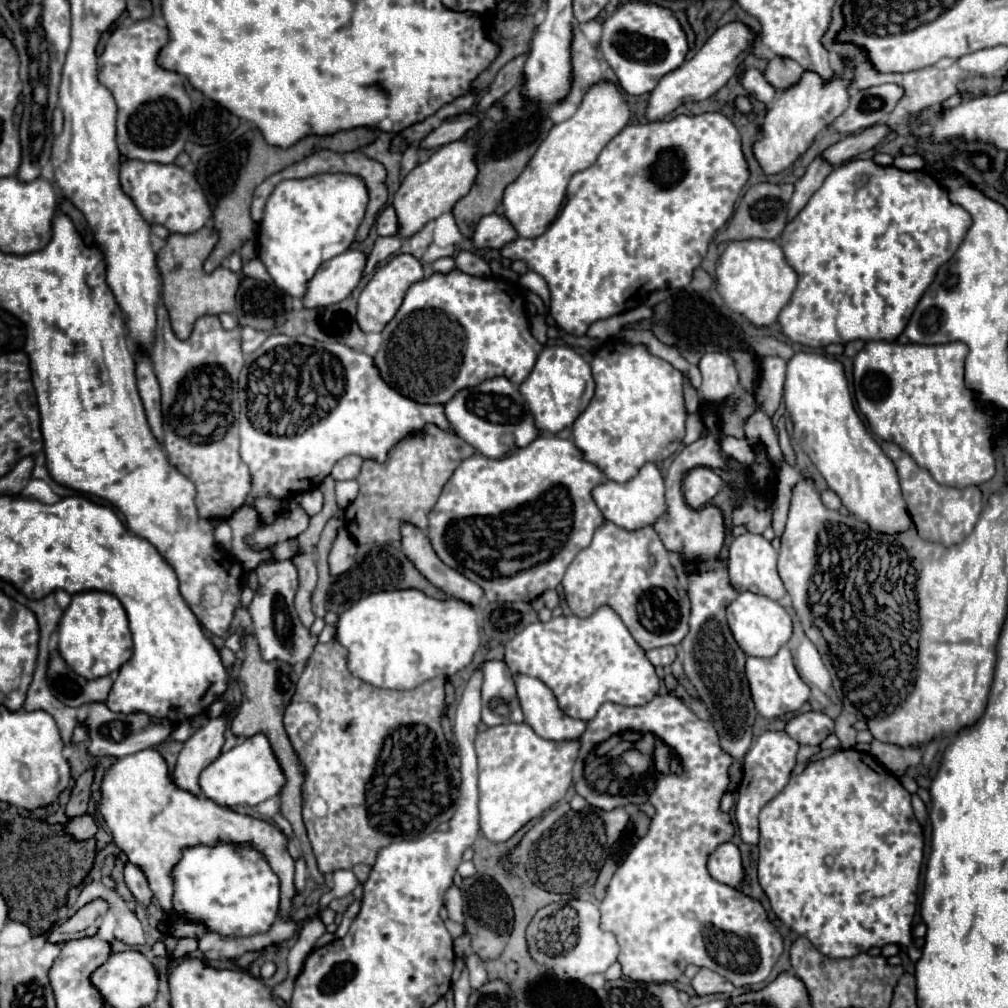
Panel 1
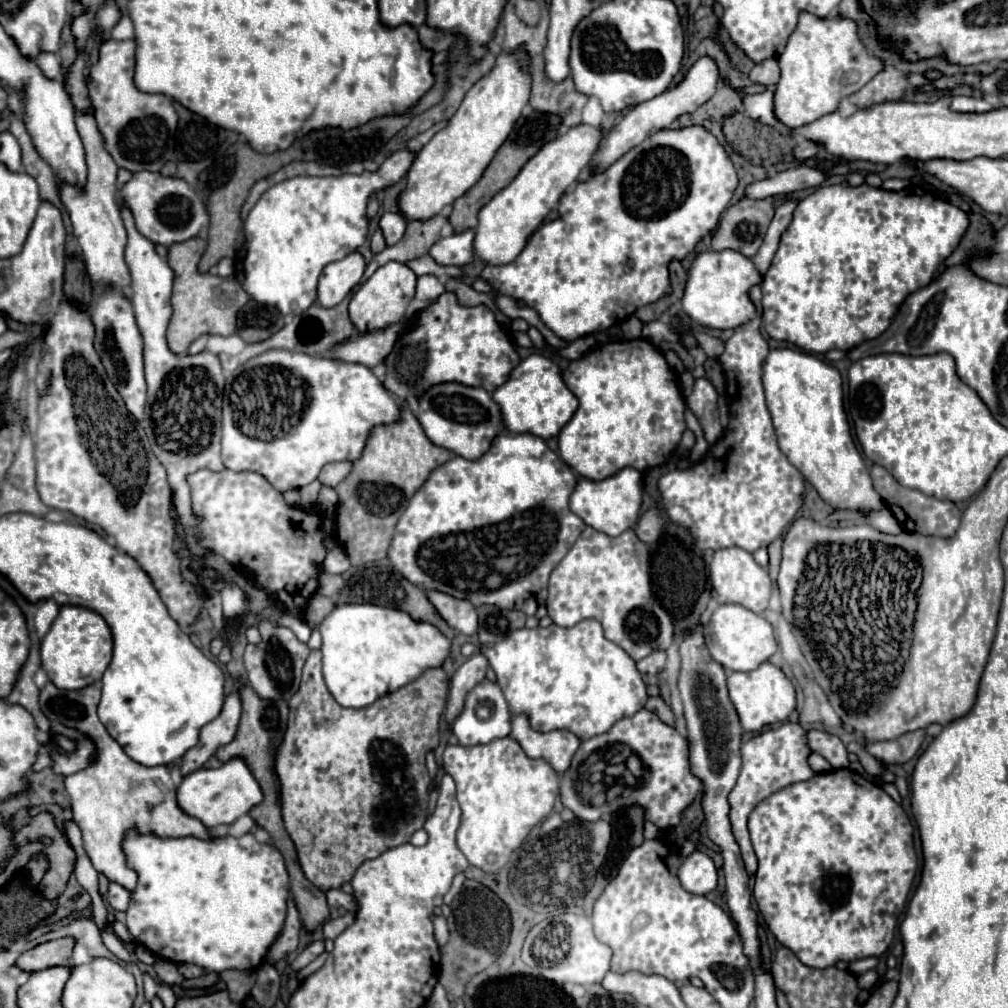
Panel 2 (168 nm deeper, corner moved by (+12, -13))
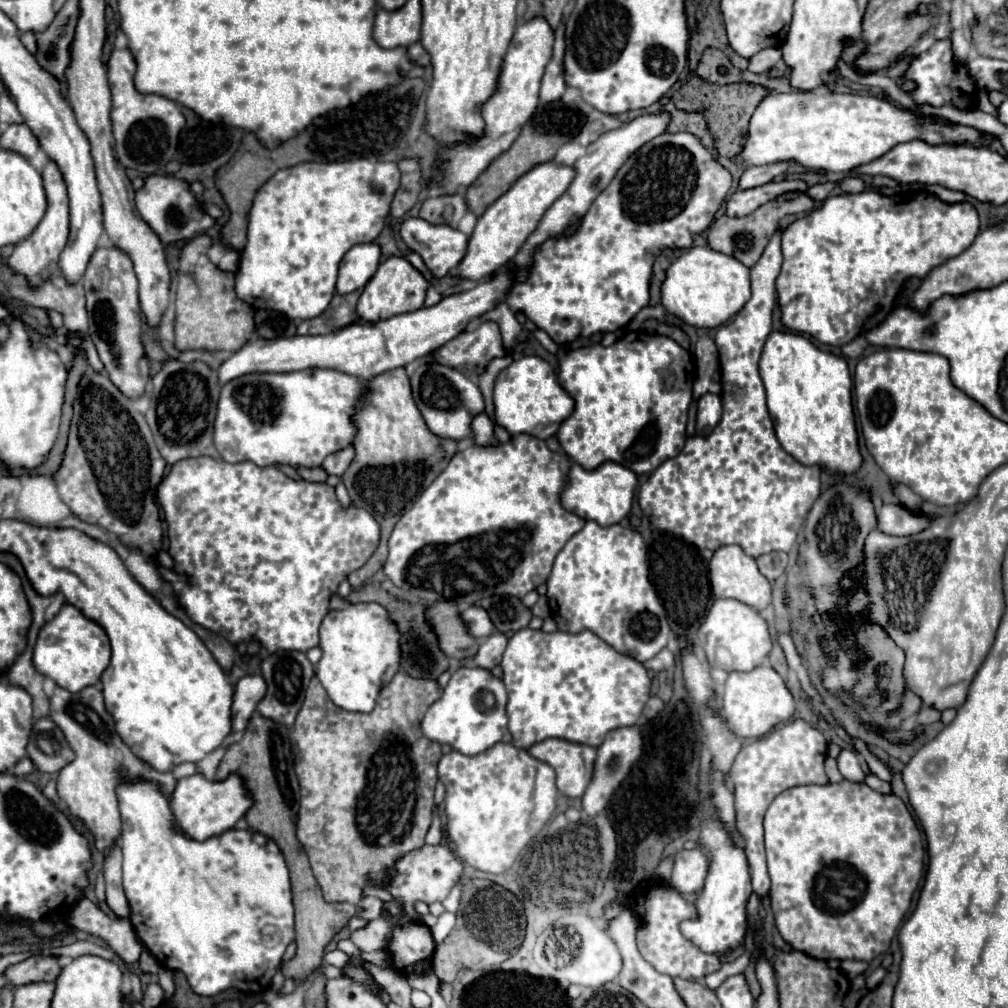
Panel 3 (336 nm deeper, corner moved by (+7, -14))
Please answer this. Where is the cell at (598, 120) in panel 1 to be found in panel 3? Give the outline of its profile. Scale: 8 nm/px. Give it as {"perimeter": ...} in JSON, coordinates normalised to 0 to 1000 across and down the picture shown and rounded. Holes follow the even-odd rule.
{"perimeter":[[[540,161],[522,171],[502,192],[498,192],[482,210],[474,216],[470,230],[466,232],[462,254],[452,264],[454,276],[460,278],[478,278],[480,274],[490,272],[498,264],[502,264],[522,236],[532,228],[538,212],[560,192],[560,187],[567,181],[567,167],[556,165],[552,161]]]}

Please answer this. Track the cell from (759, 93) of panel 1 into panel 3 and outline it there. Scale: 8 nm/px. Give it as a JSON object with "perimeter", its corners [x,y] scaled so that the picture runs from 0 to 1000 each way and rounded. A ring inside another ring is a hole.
{"perimeter":[[[806,89],[806,91],[782,91],[762,93],[750,111],[744,117],[742,135],[736,145],[736,151],[726,159],[730,165],[758,165],[770,161],[790,161],[802,169],[819,169],[819,171],[841,171],[841,167],[849,167],[849,163],[861,163],[861,159],[869,159],[885,147],[885,143],[893,143],[897,139],[915,137],[921,143],[964,143],[976,145],[984,139],[984,135],[972,133],[962,125],[938,125],[925,119],[913,119],[899,109],[891,109],[885,103],[869,97],[869,95],[849,95],[849,93],[829,93],[823,89]]]}

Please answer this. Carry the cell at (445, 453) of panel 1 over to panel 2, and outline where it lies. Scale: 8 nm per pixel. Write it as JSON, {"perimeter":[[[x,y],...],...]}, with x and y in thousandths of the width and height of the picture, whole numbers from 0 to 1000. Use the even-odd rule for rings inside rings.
{"perimeter":[[[406,406],[398,408],[396,420],[372,424],[368,428],[360,453],[350,459],[348,471],[336,479],[336,483],[332,483],[336,491],[332,529],[344,551],[348,549],[348,561],[368,559],[384,551],[392,521],[398,509],[404,505],[406,495],[418,485],[426,471],[445,455],[447,449],[424,436],[420,424]]]}

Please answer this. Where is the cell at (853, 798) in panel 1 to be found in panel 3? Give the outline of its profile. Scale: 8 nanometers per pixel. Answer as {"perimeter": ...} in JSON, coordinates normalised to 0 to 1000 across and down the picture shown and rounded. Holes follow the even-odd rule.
{"perimeter":[[[841,774],[817,780],[790,780],[764,798],[758,825],[766,871],[764,897],[770,919],[782,937],[812,952],[857,954],[883,940],[917,861],[915,827],[891,790],[877,790],[859,778]]]}

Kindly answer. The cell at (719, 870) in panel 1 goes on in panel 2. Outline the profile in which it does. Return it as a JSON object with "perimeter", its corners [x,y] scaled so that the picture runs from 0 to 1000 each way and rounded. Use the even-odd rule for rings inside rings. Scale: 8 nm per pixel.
{"perimeter":[[[689,844],[676,858],[674,872],[684,886],[701,888],[711,882],[711,860],[701,846]]]}

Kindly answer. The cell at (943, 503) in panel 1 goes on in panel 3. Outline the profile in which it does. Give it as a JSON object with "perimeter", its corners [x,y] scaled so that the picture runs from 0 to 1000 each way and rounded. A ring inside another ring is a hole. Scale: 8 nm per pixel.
{"perimeter":[[[891,482],[891,492],[893,492],[893,496],[901,502],[901,504],[913,504],[913,500],[917,498],[915,494],[911,494],[901,482]]]}

